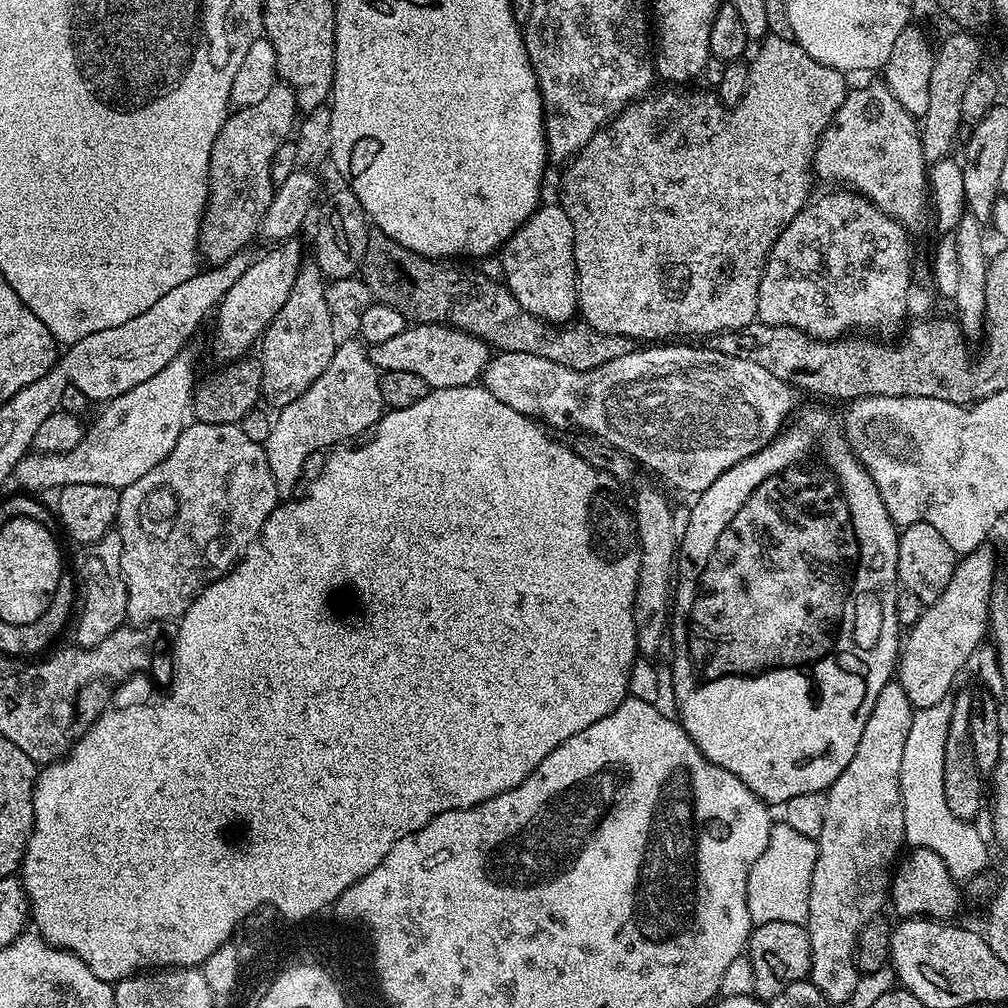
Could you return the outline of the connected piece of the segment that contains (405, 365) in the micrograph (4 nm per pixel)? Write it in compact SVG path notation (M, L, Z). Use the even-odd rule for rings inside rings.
M412 324L395 338L371 345L368 356L381 373L406 370L409 374L418 374L429 389L453 388L477 383L483 377L490 359L490 348L476 336L448 324Z

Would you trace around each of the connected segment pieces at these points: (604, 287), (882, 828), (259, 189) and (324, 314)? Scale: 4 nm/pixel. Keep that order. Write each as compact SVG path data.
M768 35L760 42L760 54L749 67L748 70L748 90L745 92L742 102L738 102L736 108L727 108L719 95L715 91L712 92L684 92L688 90L677 90L675 87L668 86L665 92L656 92L657 90L649 91L647 94L640 97L639 100L632 101L621 112L616 115L613 120L608 121L604 127L594 134L594 138L590 138L590 142L586 142L586 146L582 146L582 150L573 157L567 165L568 168L564 172L564 177L560 180L560 198L558 204L564 208L566 215L570 218L571 225L574 228L574 262L577 264L577 286L582 286L581 292L586 294L598 294L600 300L579 300L578 312L582 317L583 323L588 324L591 328L598 330L604 334L618 334L622 338L630 338L633 342L672 342L677 338L692 338L688 336L705 336L711 338L717 332L734 332L737 328L753 323L757 319L756 311L758 310L758 286L760 279L765 270L765 263L768 261L768 256L772 252L773 244L781 236L782 230L793 221L794 217L801 212L809 200L812 193L810 190L814 185L813 173L813 158L816 157L817 142L819 142L826 126L833 120L834 114L842 106L849 91L849 84L846 84L847 77L845 73L838 71L834 67L828 67L825 64L818 62L810 57L806 50L802 50L800 44L794 40L778 38L777 36Z
M889 682L882 686L878 702L874 702L874 710L870 718L866 718L866 730L862 730L858 750L854 750L854 758L850 758L850 766L846 766L846 770L842 770L831 788L827 789L826 823L822 826L822 834L816 845L816 865L814 878L810 882L806 927L812 951L810 979L814 986L818 986L818 990L822 990L832 1006L846 1003L860 980L862 973L856 967L856 943L860 931L862 926L866 926L866 922L881 915L883 908L880 907L884 900L886 904L890 896L894 865L901 855L900 847L905 847L906 844L900 775L902 749L906 747L906 738L910 734L913 711L910 698L906 698L906 690L902 690L899 682Z
M277 82L256 105L236 108L218 138L214 138L208 167L208 204L200 223L199 247L201 257L209 265L226 262L245 251L252 239L257 239L274 191L270 174L272 159L278 146L293 135L297 124L294 90L288 84Z
M314 262L301 264L298 278L294 278L294 290L290 298L268 323L268 329L258 341L258 366L262 370L263 403L273 404L273 409L284 408L290 402L302 398L310 386L330 366L330 358L336 353L337 340L331 325L332 310L325 292L326 278Z

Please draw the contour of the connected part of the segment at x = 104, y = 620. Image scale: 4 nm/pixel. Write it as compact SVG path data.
M113 530L98 538L98 542L83 545L77 552L80 553L76 556L74 580L78 585L80 605L74 620L74 628L76 624L74 644L77 648L93 648L98 646L98 642L102 642L102 638L110 638L114 630L122 627L128 614L126 610L128 595L122 574L122 538L119 531Z

